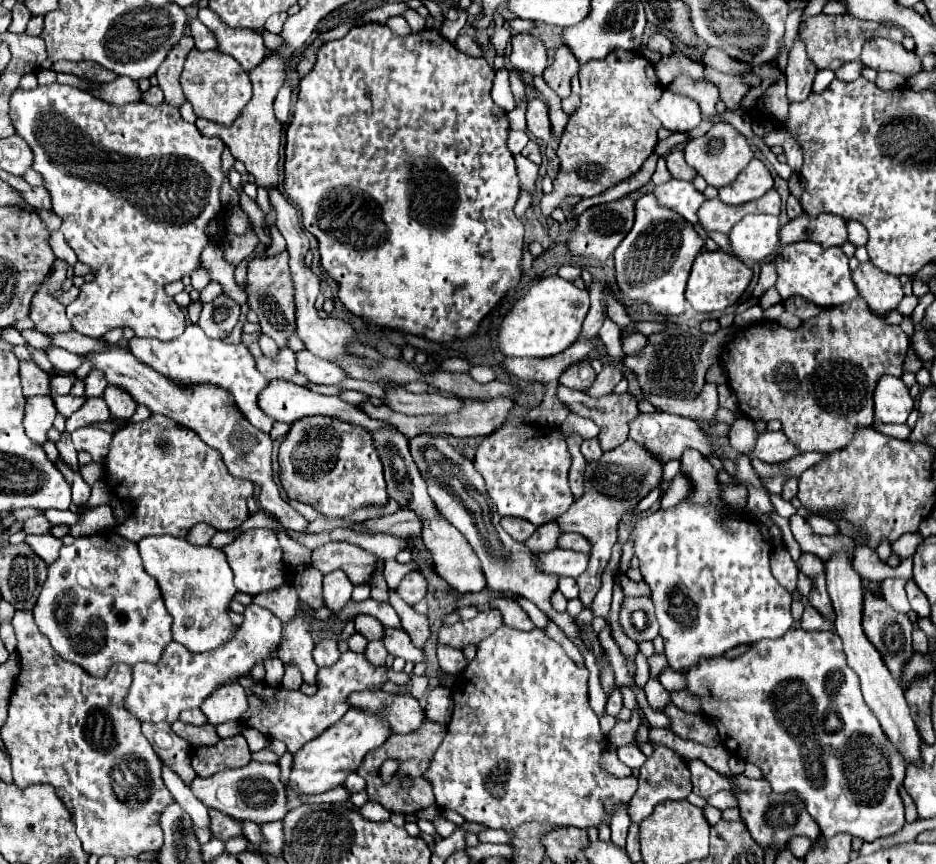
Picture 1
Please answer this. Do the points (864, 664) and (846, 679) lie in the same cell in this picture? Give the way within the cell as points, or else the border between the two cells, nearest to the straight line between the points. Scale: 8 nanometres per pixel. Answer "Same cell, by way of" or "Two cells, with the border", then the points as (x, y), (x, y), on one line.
Two cells, with the border (834, 631), (841, 638), (847, 665), (859, 676), (860, 688), (865, 703), (873, 711), (880, 723)

